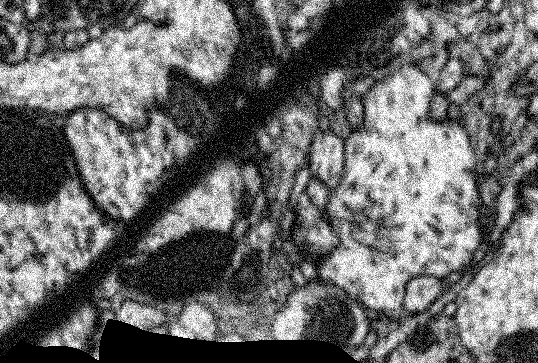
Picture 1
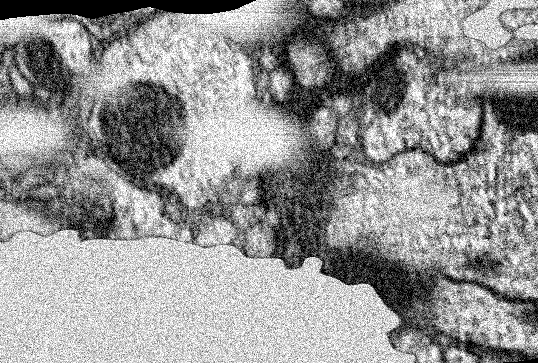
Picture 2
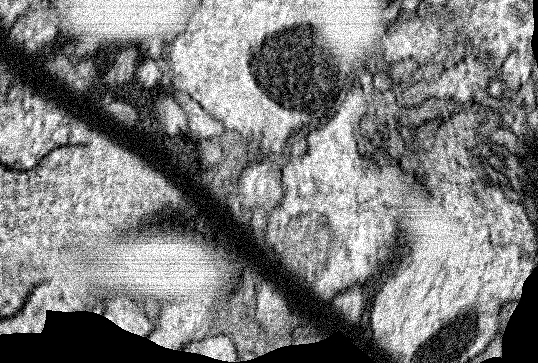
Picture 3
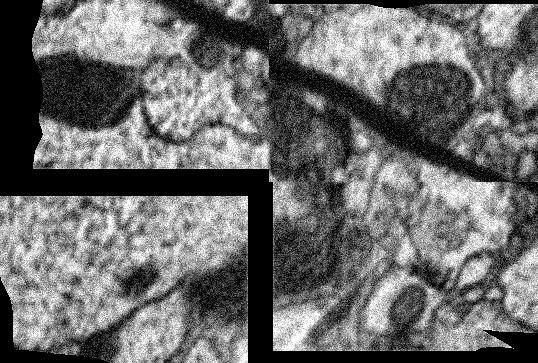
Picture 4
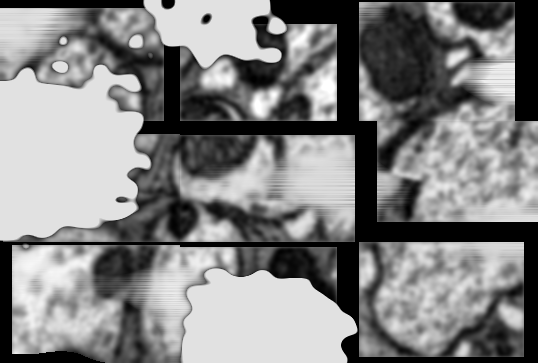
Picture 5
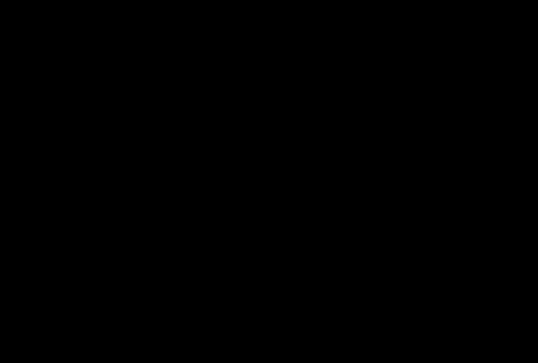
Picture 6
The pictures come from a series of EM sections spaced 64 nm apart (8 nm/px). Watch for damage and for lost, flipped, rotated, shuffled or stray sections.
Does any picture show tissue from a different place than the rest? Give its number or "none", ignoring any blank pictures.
5

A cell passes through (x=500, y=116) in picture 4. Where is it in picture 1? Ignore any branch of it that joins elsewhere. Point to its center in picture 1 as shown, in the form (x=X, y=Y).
(x=402, y=212)

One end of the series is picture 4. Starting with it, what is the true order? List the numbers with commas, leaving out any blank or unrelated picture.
4, 2, 3, 1

